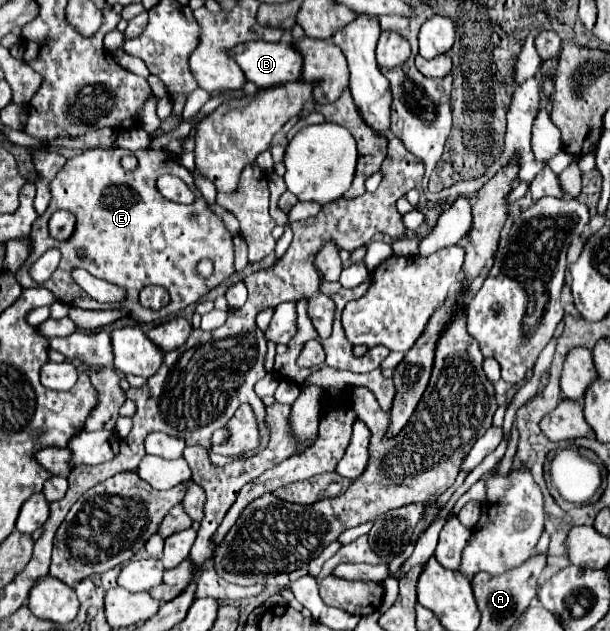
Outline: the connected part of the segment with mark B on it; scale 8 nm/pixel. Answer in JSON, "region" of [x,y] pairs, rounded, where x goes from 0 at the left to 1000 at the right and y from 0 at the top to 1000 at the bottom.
{"region":[[[408,65],[379,74],[375,87],[398,109],[405,128],[421,138],[451,138],[493,122],[493,87],[477,68]]]}

